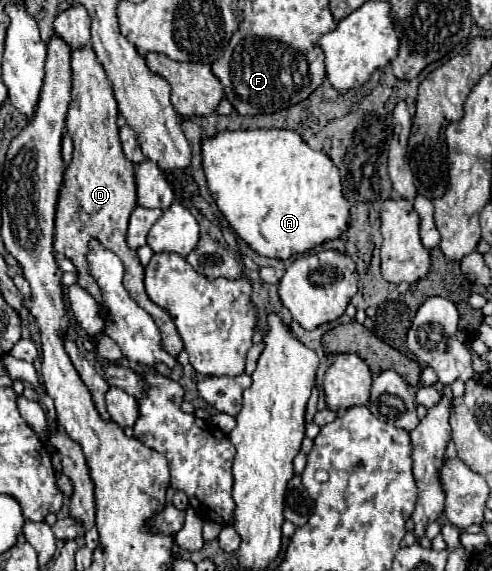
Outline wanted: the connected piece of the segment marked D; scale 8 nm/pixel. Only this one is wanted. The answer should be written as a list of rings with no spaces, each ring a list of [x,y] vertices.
[[[90,46],[72,50],[72,102],[66,118],[66,132],[74,142],[74,156],[64,172],[64,186],[60,190],[60,200],[56,208],[56,236],[54,252],[64,254],[78,268],[78,284],[86,288],[102,306],[102,294],[94,278],[86,268],[88,242],[98,238],[108,250],[112,250],[124,264],[124,286],[130,296],[156,320],[162,332],[162,346],[166,352],[176,356],[182,350],[182,338],[166,310],[156,306],[144,290],[144,268],[132,248],[128,248],[124,238],[124,228],[128,218],[136,208],[136,184],[134,184],[134,164],[126,160],[122,144],[118,138],[118,106],[112,94],[112,86],[104,74],[104,68],[96,60]]]

